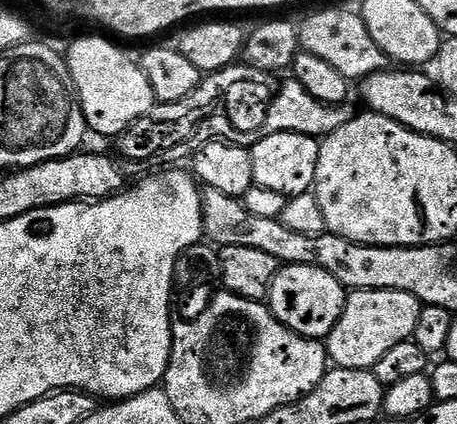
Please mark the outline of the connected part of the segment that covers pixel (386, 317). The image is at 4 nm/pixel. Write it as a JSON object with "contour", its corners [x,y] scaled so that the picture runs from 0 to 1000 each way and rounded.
{"contour":[[[825,682],[823,686],[770,684],[759,700],[737,767],[716,790],[716,844],[733,866],[810,875],[877,804],[902,797],[912,776],[912,748],[921,748],[928,717],[904,691]]]}

